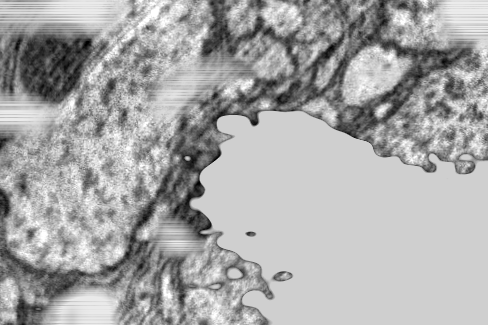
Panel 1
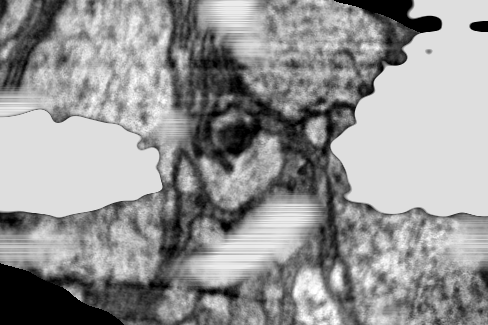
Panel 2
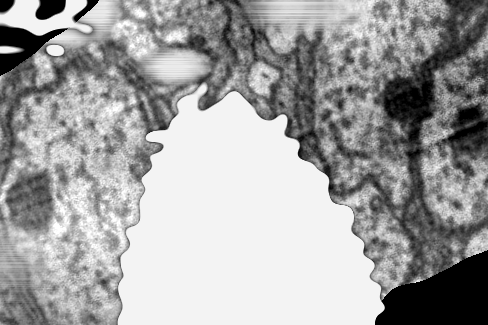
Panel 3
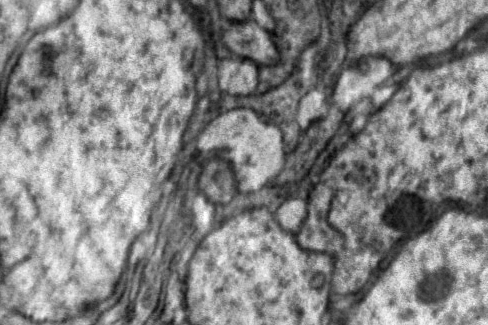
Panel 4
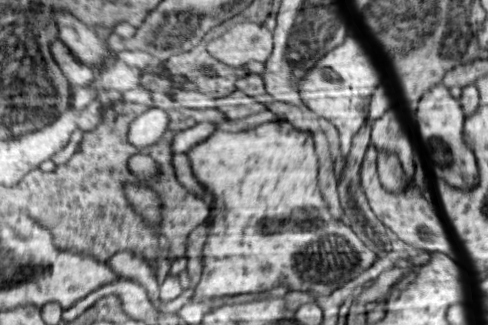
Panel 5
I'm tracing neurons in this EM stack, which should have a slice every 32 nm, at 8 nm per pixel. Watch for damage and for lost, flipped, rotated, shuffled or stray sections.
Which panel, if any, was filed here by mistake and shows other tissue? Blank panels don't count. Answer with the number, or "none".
5

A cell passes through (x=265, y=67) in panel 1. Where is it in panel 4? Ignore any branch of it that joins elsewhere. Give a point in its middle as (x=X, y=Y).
(x=247, y=39)

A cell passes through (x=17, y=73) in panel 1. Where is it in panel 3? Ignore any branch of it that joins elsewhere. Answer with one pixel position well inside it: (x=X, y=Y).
(x=92, y=205)

